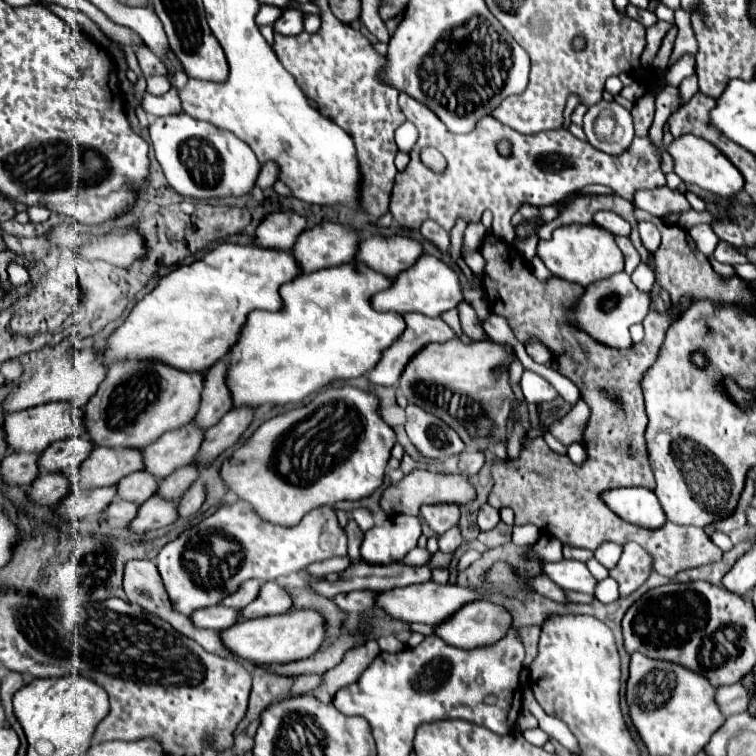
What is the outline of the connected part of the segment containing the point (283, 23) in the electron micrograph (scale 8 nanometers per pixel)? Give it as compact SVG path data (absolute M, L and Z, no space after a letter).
M290 7L282 13L282 17L274 23L274 31L282 35L298 35L304 31L304 19L302 11L298 7Z

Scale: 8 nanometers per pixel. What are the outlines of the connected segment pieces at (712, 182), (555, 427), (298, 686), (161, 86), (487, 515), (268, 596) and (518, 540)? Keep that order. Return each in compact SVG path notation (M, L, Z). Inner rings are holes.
M682 135L678 139L674 139L666 151L670 153L670 157L674 159L674 173L684 181L684 183L690 183L690 185L698 185L700 189L704 191L710 191L718 197L724 197L724 199L730 199L734 197L742 187L742 175L740 171L728 161L728 157L718 151L712 143L708 143L706 139L702 137L696 137L696 135Z
M580 399L578 405L562 419L558 421L552 421L548 425L548 431L562 443L562 445L570 445L574 441L582 441L582 433L584 433L584 427L588 423L588 405Z
M306 675L306 677L298 677L294 681L294 685L290 687L290 693L288 697L296 697L296 695L304 695L304 693L310 693L314 687L318 687L318 683L322 681L322 677L318 675Z
M150 77L146 91L152 95L164 95L170 91L170 83L164 77Z
M488 503L481 506L477 515L477 524L482 531L493 529L499 522L499 510L494 509Z
M268 581L262 585L260 595L240 613L244 615L244 619L254 619L266 615L280 615L290 609L292 609L292 595L286 589L282 589L276 581Z
M514 525L514 533L512 533L512 543L514 545L520 545L520 547L526 547L526 545L534 545L538 539L540 539L540 529L534 527L534 525L524 525L524 527L518 527Z

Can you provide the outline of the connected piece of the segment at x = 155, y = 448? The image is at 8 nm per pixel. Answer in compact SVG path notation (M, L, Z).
M194 423L166 431L156 443L144 449L144 469L158 477L174 473L178 467L184 467L186 463L196 459L202 439L204 431Z

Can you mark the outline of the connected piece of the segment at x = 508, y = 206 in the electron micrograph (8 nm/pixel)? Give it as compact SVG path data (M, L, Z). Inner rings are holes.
M400 93L398 103L406 119L420 131L420 139L410 151L408 167L396 175L390 201L394 221L402 227L418 229L426 219L432 219L446 231L452 231L454 219L462 217L468 223L476 223L488 209L494 215L494 235L504 243L512 243L516 233L510 219L524 203L538 207L554 205L566 195L594 183L608 185L620 197L632 201L638 189L656 189L666 185L666 177L660 171L660 151L648 137L634 137L630 149L620 157L614 157L576 139L566 129L522 135L512 127L498 123L494 117L484 117L468 135L454 135L424 103L418 103L406 93ZM500 139L508 139L512 143L512 157L504 159L496 151L496 143ZM424 147L436 147L444 153L448 161L444 175L436 175L422 165L420 149Z

